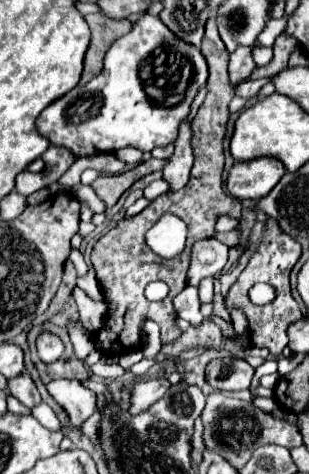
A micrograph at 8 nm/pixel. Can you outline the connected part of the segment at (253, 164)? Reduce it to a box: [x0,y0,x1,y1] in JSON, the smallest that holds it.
[227,158,285,200]

